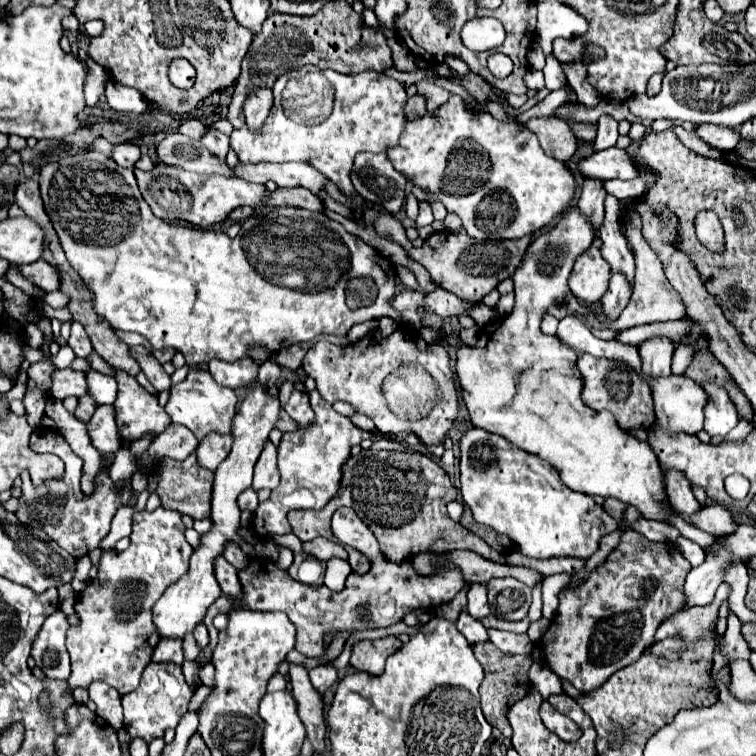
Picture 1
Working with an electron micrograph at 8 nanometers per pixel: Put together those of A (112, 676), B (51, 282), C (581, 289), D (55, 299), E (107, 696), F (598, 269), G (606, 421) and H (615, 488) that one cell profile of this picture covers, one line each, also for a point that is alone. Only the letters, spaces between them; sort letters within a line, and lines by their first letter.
A
B
C F
D
E
G H

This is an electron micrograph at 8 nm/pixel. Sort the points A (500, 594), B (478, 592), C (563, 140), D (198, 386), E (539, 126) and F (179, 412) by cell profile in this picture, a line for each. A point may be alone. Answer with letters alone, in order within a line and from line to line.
A
B
C E
D F

